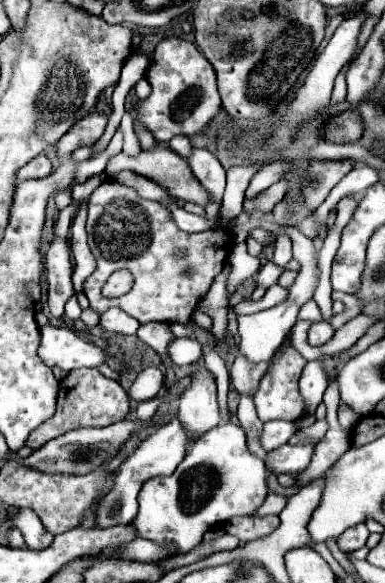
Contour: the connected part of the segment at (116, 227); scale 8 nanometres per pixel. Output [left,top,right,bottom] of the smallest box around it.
[84,180,232,324]

